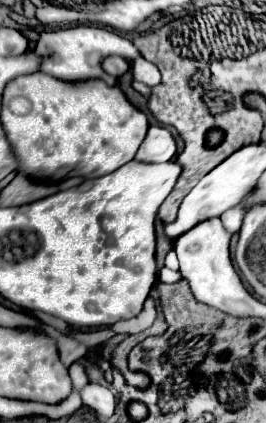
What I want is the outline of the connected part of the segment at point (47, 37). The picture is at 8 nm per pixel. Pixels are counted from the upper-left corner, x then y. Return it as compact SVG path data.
M75 26L75 28L63 28L53 32L43 32L35 50L43 56L41 72L47 72L55 78L63 80L87 80L87 78L103 78L109 86L115 84L115 76L107 74L103 70L103 60L107 56L125 56L125 58L137 58L139 50L133 46L131 40L99 28L99 26Z

